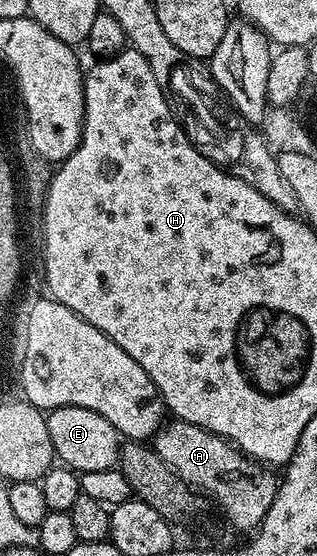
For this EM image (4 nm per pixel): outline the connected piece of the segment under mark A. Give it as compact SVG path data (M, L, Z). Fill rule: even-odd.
M169 419L156 429L150 445L189 487L215 505L219 515L228 519L229 529L232 527L236 532L255 533L266 518L270 506L274 506L278 487L277 473L275 476L272 473L275 471L245 456L235 444L222 439L218 434L202 430L202 426L194 426L185 420Z

